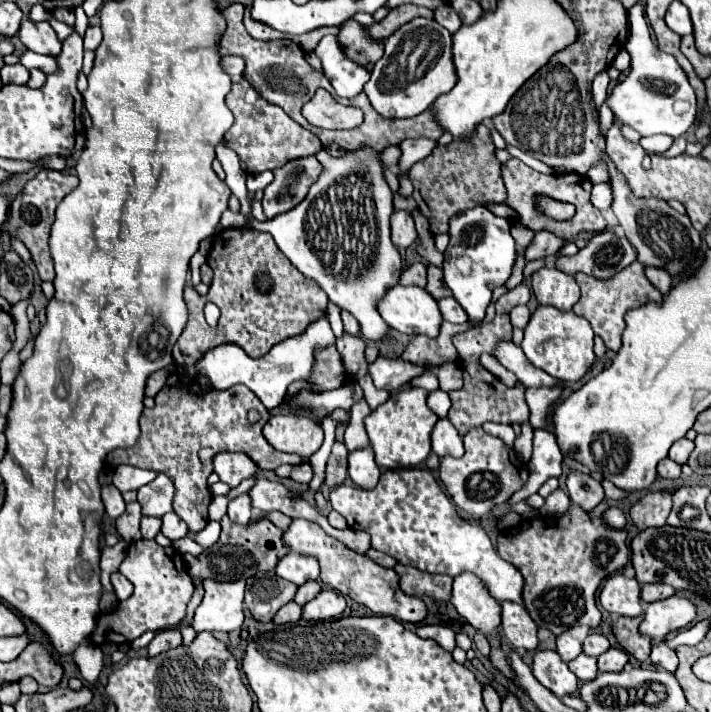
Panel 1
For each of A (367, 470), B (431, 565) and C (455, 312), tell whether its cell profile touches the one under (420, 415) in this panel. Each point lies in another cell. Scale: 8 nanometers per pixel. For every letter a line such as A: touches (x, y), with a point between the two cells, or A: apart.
A: touches (374, 459)
B: touches (402, 467)
C: apart

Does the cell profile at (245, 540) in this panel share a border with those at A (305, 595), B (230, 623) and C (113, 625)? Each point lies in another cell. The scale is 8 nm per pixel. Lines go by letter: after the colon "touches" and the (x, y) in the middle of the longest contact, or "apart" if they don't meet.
A: apart
B: touches (217, 580)
C: touches (188, 575)

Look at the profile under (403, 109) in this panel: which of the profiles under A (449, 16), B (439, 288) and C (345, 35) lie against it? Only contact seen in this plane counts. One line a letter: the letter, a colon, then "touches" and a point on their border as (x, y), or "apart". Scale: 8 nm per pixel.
A: touches (442, 26)
B: apart
C: touches (381, 56)

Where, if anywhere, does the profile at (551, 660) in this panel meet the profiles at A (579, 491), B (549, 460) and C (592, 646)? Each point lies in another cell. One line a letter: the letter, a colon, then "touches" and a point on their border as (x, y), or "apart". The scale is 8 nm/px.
A: apart
B: apart
C: apart

